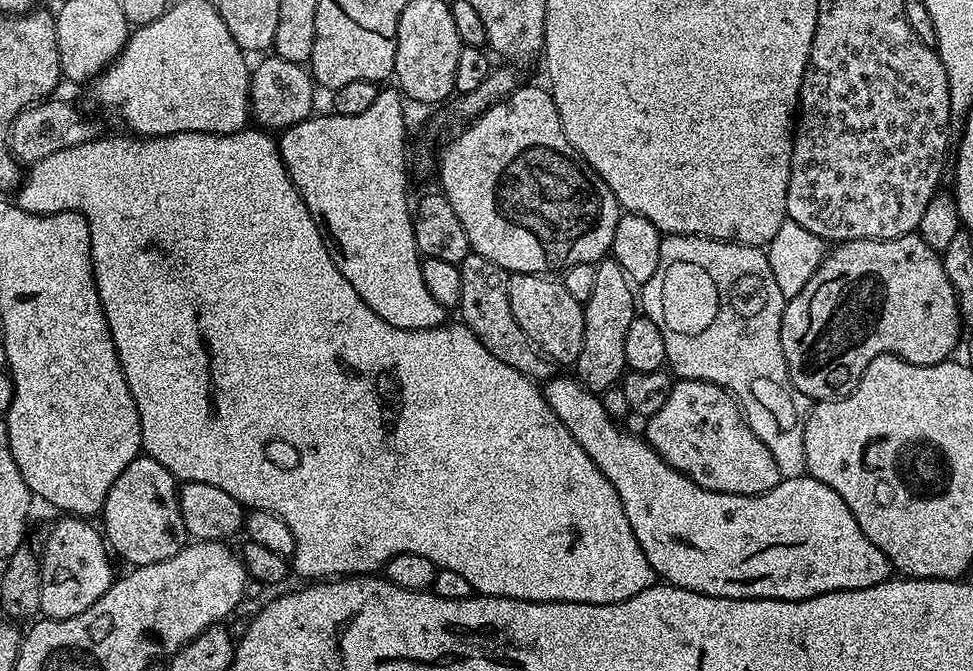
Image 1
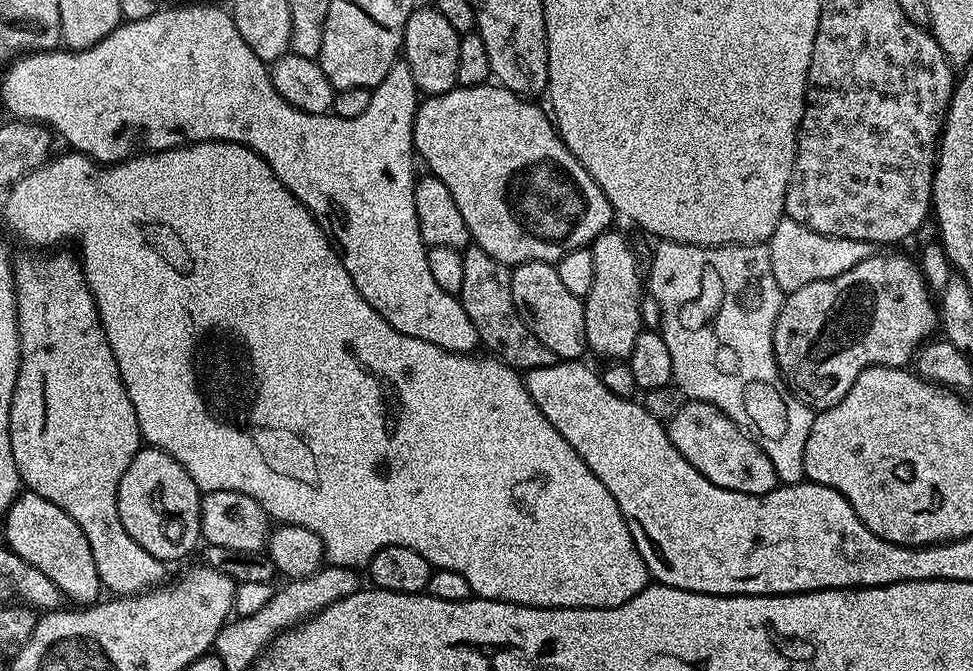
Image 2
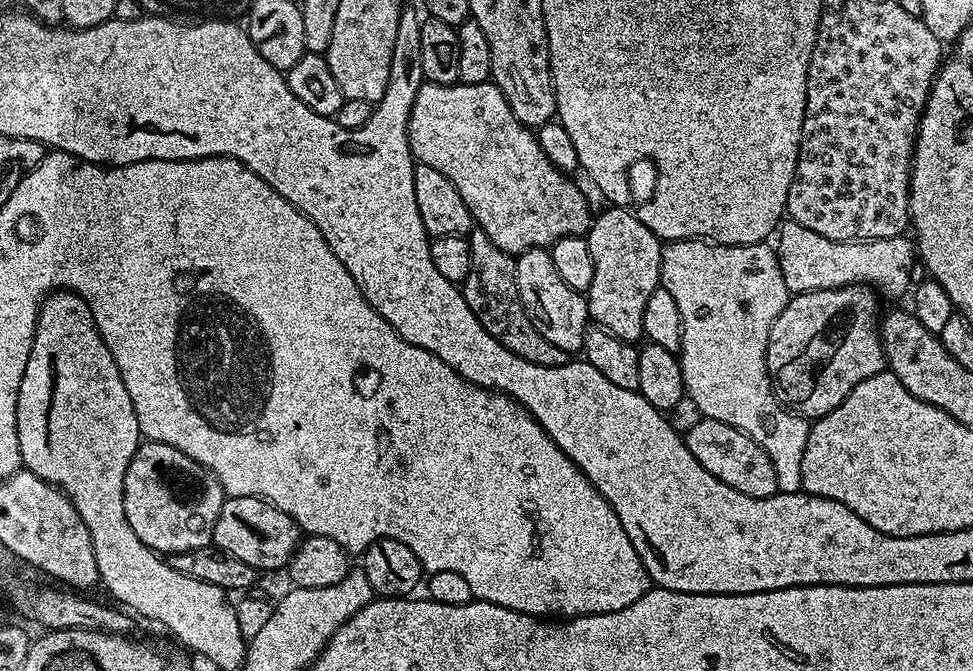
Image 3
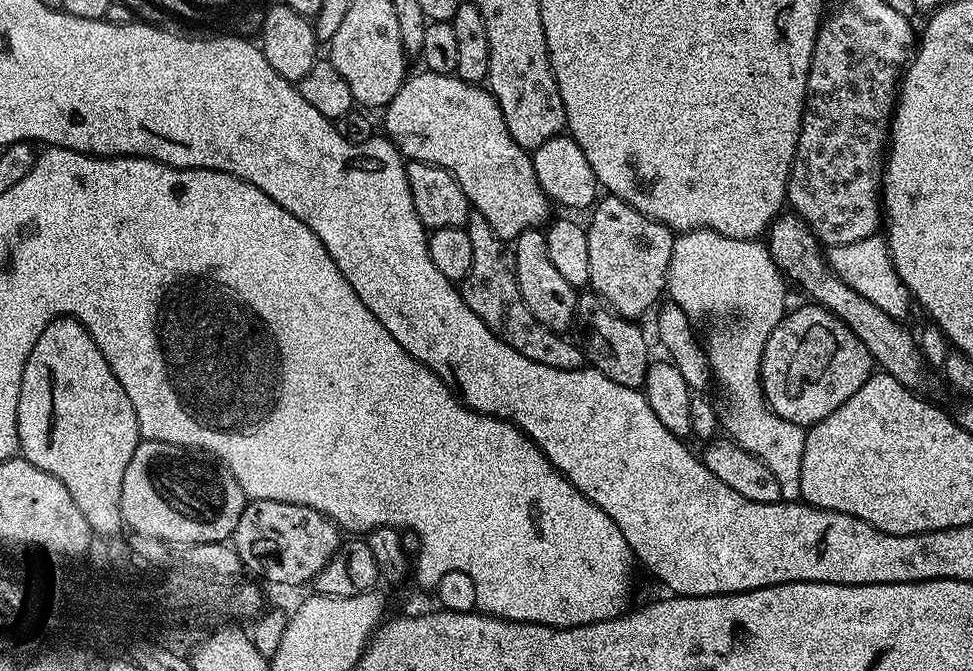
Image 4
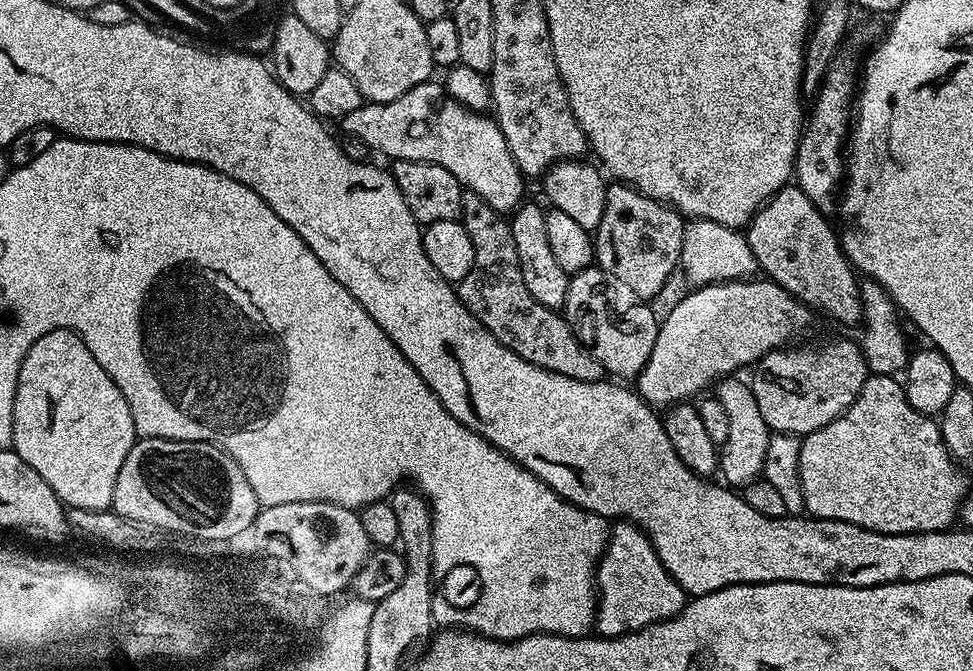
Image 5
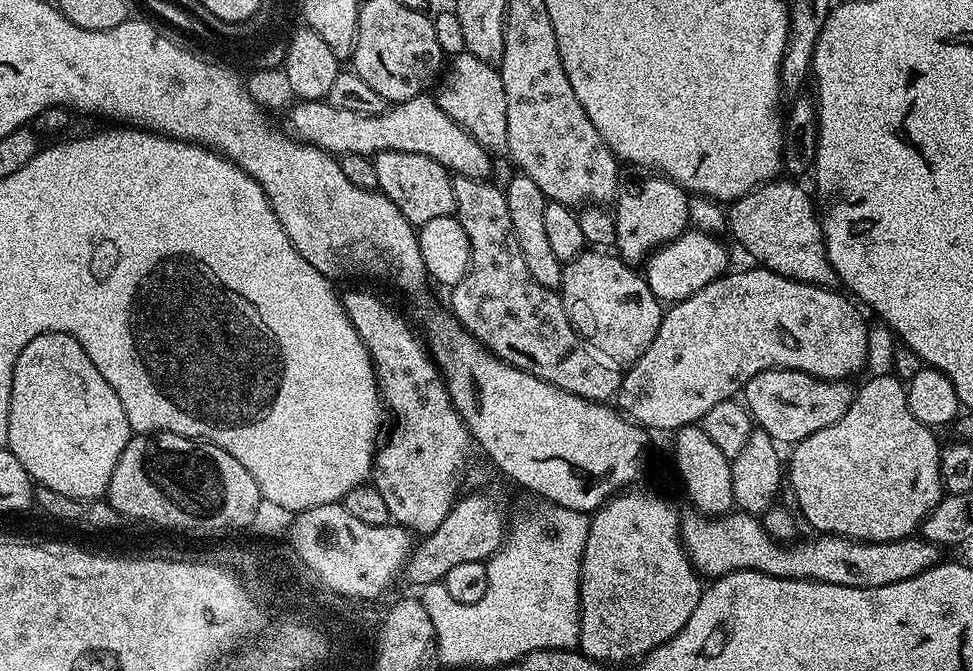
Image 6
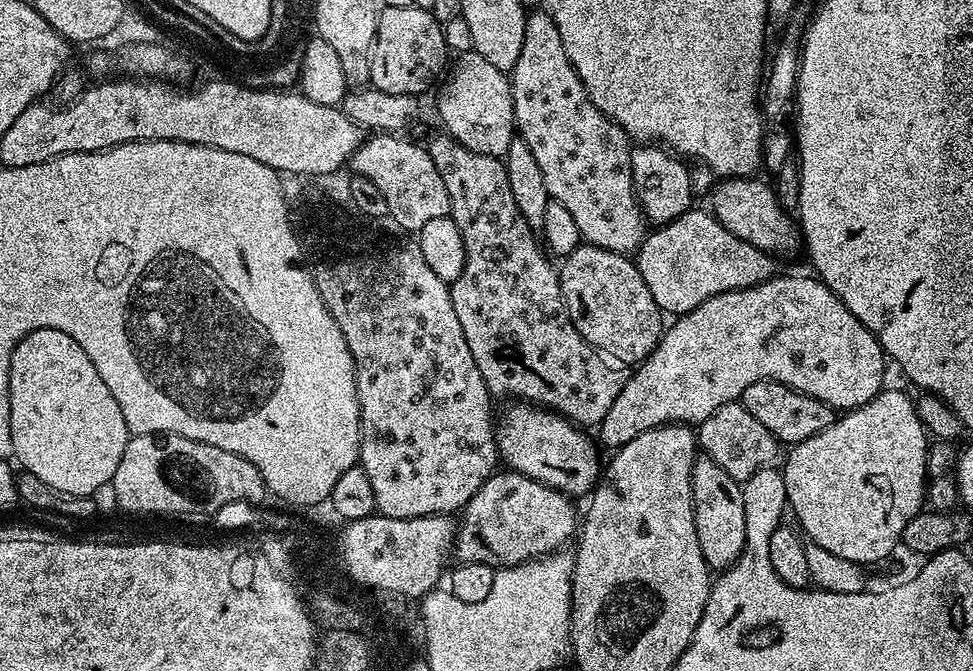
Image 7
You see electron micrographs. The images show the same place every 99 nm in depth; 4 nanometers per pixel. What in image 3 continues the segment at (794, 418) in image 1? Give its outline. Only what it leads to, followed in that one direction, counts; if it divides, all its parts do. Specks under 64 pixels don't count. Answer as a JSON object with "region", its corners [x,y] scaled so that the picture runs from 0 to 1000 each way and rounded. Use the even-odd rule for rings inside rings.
{"region":[[[693,358],[681,365],[678,379],[678,428],[689,432],[693,452],[697,456],[697,468],[701,468],[701,510],[699,511],[699,550],[703,565],[703,581],[711,595],[713,605],[717,605],[720,621],[730,626],[741,626],[750,635],[754,635],[760,644],[766,644],[791,683],[795,694],[795,706],[800,712],[800,729],[803,733],[820,733],[824,729],[824,677],[828,677],[828,653],[830,651],[831,627],[827,621],[818,618],[812,608],[807,608],[793,577],[793,566],[789,560],[787,545],[787,522],[791,492],[804,468],[804,462],[810,455],[812,437],[805,419],[804,405],[801,401],[801,387],[798,383],[798,371],[792,362],[784,364],[734,364],[721,358]]]}

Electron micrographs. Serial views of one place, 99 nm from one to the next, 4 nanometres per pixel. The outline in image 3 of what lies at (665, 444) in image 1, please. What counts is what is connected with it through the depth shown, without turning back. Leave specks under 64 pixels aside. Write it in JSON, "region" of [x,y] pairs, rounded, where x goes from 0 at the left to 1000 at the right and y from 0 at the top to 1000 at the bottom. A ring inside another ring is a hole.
{"region":[[[721,623],[705,647],[705,660],[709,677],[717,683],[717,689],[734,712],[746,718],[754,730],[767,736],[771,742],[787,742],[795,739],[800,732],[800,712],[795,706],[795,694],[791,683],[767,648],[760,644],[754,635],[750,635],[741,626]]]}

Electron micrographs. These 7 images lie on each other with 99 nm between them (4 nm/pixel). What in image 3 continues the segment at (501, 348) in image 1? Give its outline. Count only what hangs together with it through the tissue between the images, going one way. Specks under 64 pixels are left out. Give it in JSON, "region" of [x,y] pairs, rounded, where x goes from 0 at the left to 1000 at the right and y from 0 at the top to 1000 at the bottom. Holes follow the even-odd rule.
{"region":[[[486,344],[485,350],[480,353],[483,367],[483,408],[479,408],[475,434],[479,444],[479,456],[487,462],[487,474],[504,492],[520,522],[532,528],[532,534],[541,534],[541,539],[549,539],[553,545],[562,548],[572,548],[579,542],[585,541],[586,526],[582,522],[573,522],[569,510],[561,510],[553,492],[549,492],[549,480],[541,468],[536,450],[532,444],[532,420],[528,414],[530,401],[530,382],[525,376],[512,373],[504,355],[495,344]]]}

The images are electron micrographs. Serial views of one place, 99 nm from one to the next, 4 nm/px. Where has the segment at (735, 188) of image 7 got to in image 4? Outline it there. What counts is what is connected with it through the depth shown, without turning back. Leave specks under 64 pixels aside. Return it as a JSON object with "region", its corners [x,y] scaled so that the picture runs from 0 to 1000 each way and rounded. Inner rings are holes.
{"region":[[[803,319],[794,328],[793,338],[789,341],[787,362],[802,404],[830,440],[827,443],[834,452],[842,453],[844,459],[853,462],[862,477],[869,480],[882,510],[886,510],[886,516],[894,522],[897,538],[914,560],[935,580],[946,581],[954,566],[955,550],[939,495],[932,489],[932,481],[916,472],[910,462],[898,456],[898,450],[875,431],[852,399],[848,377],[843,377],[845,365],[830,338],[830,332],[817,319]]]}

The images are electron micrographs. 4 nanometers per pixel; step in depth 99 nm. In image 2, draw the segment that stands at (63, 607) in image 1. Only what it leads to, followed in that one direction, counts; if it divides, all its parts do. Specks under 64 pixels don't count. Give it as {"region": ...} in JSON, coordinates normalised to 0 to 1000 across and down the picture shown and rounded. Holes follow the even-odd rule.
{"region":[[[25,730],[8,757],[2,781],[4,799],[8,803],[5,805],[7,815],[43,849],[43,855],[47,855],[47,861],[60,873],[67,896],[75,894],[75,902],[89,903],[104,893],[105,872],[97,844],[92,808],[88,808],[88,796],[84,796],[80,778],[76,778],[68,760],[55,754],[55,748],[44,745],[39,736]]]}

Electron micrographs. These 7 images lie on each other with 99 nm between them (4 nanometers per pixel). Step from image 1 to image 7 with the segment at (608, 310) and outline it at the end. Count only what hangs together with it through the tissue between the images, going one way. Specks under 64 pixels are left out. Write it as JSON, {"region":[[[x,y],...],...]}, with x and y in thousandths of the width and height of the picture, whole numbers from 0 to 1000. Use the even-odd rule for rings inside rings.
{"region":[[[662,212],[650,221],[650,280],[654,286],[654,301],[658,306],[663,329],[670,337],[679,337],[697,325],[713,310],[711,258],[708,246],[688,222],[673,213]]]}

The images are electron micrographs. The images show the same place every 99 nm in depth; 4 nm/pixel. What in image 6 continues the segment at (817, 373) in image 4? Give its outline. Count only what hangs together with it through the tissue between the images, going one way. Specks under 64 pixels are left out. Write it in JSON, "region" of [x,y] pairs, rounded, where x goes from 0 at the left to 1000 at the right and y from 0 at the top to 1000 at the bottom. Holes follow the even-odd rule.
{"region":[[[792,548],[789,554],[775,557],[775,563],[767,569],[763,586],[763,601],[768,608],[770,620],[773,621],[774,633],[780,642],[786,644],[798,657],[799,663],[816,665],[832,653],[832,647],[841,647],[841,641],[849,641],[849,635],[861,629],[861,623],[869,617],[869,611],[876,604],[878,589],[877,574],[874,574],[872,566],[842,566],[815,548]]]}

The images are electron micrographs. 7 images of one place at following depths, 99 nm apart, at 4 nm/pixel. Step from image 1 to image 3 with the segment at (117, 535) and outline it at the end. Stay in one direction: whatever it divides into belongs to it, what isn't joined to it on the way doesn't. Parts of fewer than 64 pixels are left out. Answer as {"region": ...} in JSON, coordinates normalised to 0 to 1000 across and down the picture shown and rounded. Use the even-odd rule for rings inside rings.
{"region":[[[166,659],[145,660],[129,700],[127,759],[134,790],[161,826],[215,815],[220,778],[224,778],[224,760],[228,760],[231,744],[230,726],[215,697],[209,697],[199,683],[187,677],[187,671],[179,671],[179,665]]]}

